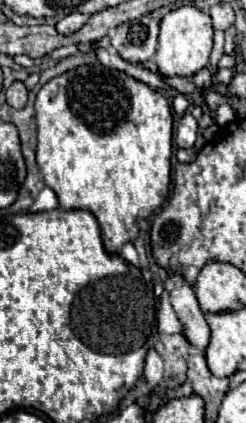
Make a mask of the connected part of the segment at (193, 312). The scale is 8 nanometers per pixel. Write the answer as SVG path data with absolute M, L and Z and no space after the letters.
M178 271L168 273L164 287L168 291L170 303L178 315L178 321L182 323L188 341L196 343L200 349L206 349L210 339L210 327L204 319L204 313L198 307L194 289L186 283L186 279Z

